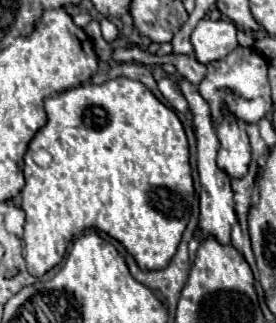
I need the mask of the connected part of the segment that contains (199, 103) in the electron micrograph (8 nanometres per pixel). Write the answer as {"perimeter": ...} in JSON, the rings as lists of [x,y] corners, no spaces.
{"perimeter":[[[180,80],[180,90],[186,96],[190,110],[194,114],[194,128],[196,128],[196,140],[198,140],[198,174],[200,174],[200,230],[204,232],[202,236],[214,236],[222,244],[230,242],[230,232],[238,224],[236,214],[234,214],[234,200],[232,200],[232,188],[230,188],[230,178],[216,166],[216,152],[218,152],[218,136],[212,126],[210,118],[210,108],[208,102],[192,90],[192,84],[188,80]]]}

